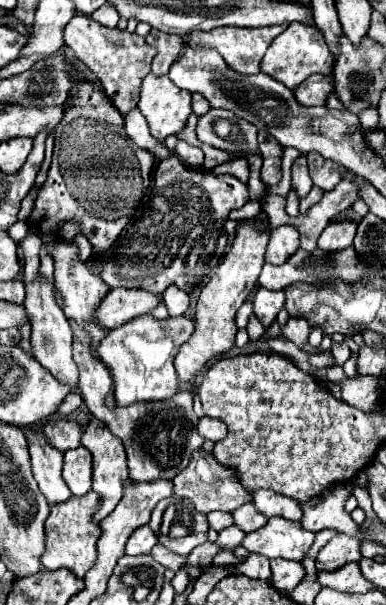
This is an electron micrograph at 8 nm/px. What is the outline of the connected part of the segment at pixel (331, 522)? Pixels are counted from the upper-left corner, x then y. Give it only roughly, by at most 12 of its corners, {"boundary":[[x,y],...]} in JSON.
{"boundary":[[332,484],[318,504],[304,504],[300,524],[312,532],[332,528],[362,534],[344,508],[352,484]]}

